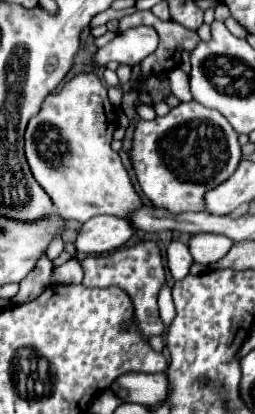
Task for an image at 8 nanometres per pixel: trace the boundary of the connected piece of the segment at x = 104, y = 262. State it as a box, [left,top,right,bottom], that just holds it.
[81,242,164,338]

